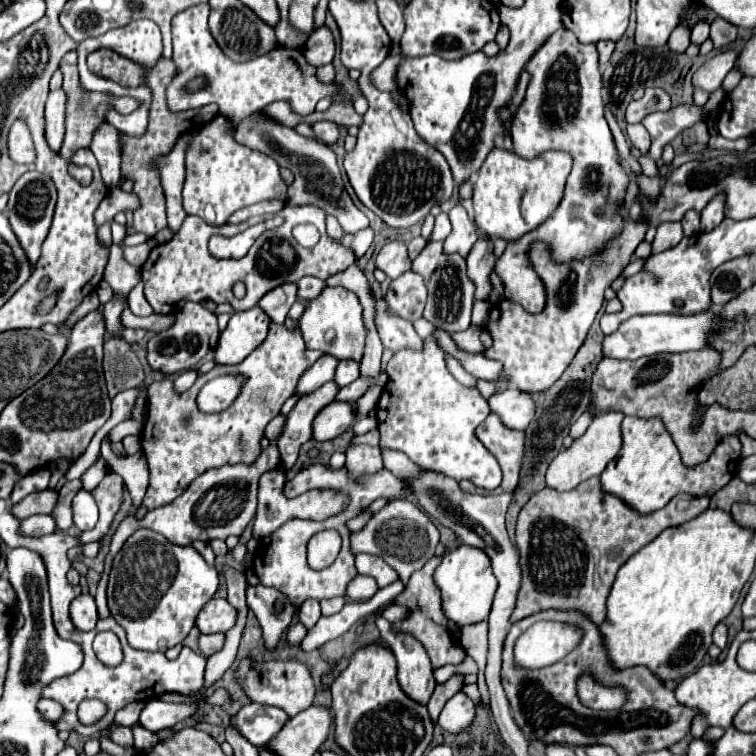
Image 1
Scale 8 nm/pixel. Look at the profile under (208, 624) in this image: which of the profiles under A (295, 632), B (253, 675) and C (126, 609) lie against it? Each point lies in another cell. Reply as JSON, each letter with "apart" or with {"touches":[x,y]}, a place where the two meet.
{"A":"apart","B":"apart","C":{"touches":[201,608]}}

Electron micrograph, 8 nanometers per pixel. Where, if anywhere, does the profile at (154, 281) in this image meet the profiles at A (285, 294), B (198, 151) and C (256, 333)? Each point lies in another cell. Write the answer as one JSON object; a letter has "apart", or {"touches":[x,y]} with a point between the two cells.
{"A":{"touches":[273,288]},"B":{"touches":[205,220]},"C":{"touches":[246,310]}}

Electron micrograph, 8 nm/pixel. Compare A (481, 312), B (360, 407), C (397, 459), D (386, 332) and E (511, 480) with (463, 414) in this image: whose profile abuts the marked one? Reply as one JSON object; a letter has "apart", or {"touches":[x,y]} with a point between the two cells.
{"A":"apart","B":{"touches":[379,397]},"C":{"touches":[404,454]},"D":{"touches":[411,348]},"E":{"touches":[492,454]}}

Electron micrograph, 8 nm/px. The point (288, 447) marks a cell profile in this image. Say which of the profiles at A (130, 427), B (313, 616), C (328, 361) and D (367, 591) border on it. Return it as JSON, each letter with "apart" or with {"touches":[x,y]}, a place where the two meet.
{"A":"apart","B":"apart","C":{"touches":[317,388]},"D":"apart"}

